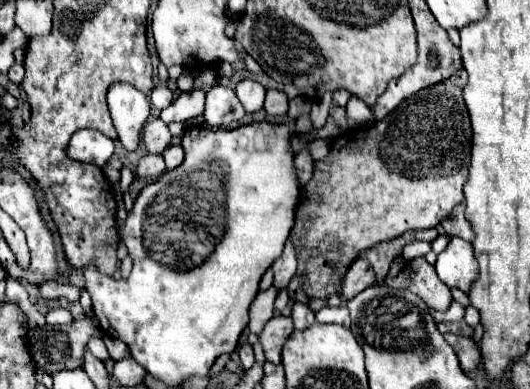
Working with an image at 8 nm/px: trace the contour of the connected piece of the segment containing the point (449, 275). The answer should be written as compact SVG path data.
M453 237L447 245L447 249L437 257L435 263L437 275L447 287L457 287L463 293L471 291L471 285L475 283L475 277L479 273L479 265L473 255L471 243Z

